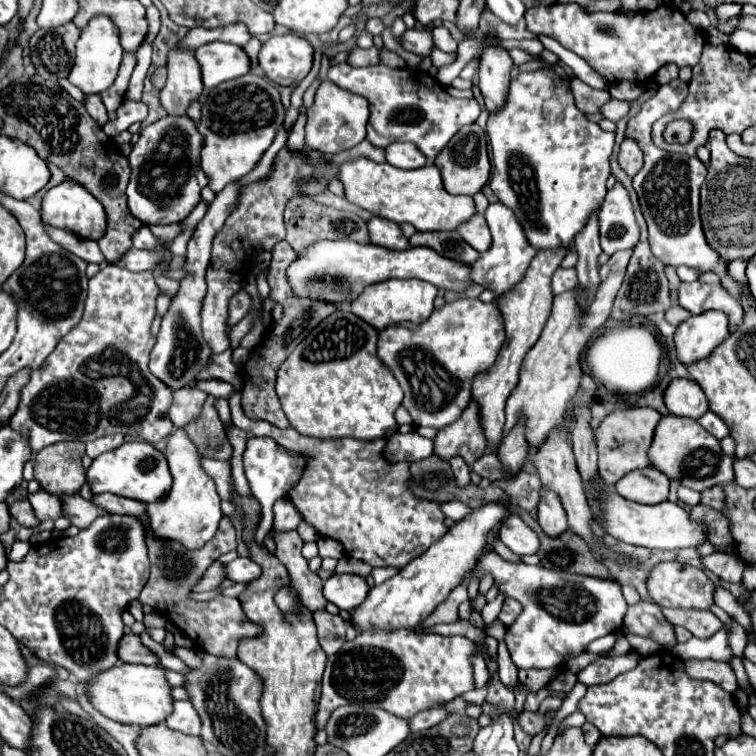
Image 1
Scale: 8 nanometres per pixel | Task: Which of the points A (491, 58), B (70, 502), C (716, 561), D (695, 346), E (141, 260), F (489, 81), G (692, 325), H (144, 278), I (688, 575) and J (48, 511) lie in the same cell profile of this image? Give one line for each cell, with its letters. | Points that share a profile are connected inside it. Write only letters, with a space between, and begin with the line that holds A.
A F
B
C
D G
E
H
I
J

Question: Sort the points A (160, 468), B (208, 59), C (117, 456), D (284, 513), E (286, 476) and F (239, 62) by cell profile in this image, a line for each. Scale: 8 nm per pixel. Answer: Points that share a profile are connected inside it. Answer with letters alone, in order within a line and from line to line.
A C
B F
D
E

